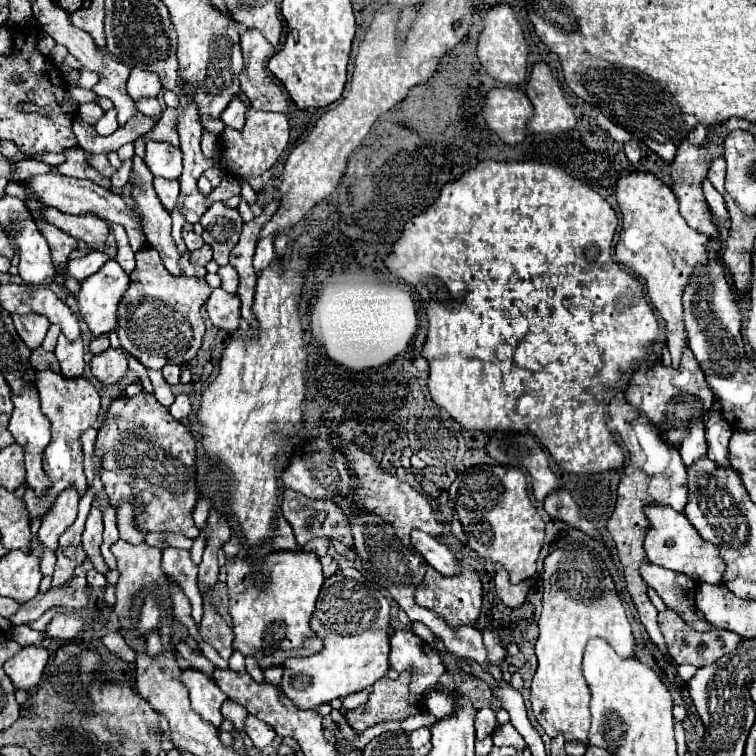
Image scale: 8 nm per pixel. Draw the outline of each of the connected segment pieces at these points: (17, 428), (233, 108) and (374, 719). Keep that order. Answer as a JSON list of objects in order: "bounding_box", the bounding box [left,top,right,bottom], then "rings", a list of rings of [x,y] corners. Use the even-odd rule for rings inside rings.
[{"bounding_box":[8,385,50,497],"rings":[[[26,385],[26,389],[24,389],[22,395],[12,395],[12,403],[14,403],[14,411],[10,415],[8,429],[14,435],[16,443],[24,449],[24,457],[26,457],[26,481],[32,487],[32,491],[36,493],[36,497],[42,497],[50,489],[48,475],[42,469],[42,453],[44,453],[46,445],[50,443],[50,421],[40,411],[38,391],[32,385]]]},{"bounding_box":[220,97,246,129],"rings":[[[234,97],[228,105],[228,109],[224,109],[224,113],[220,115],[220,119],[234,129],[242,129],[244,127],[244,113],[246,113],[246,105],[242,103],[240,97]]]},{"bounding_box":[346,677,420,733],"rings":[[[382,677],[378,683],[370,687],[368,701],[348,711],[346,719],[354,731],[362,733],[374,723],[398,721],[398,719],[406,719],[418,713],[420,713],[420,707],[412,703],[412,693],[404,695],[398,679],[392,681],[390,677]]]}]

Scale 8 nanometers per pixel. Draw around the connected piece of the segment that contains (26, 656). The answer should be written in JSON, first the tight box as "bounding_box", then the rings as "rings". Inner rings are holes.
{"bounding_box":[4,647,48,689],"rings":[[[22,647],[20,653],[16,653],[12,659],[4,663],[6,675],[12,679],[16,689],[32,689],[40,683],[42,671],[48,663],[48,651],[44,647]]]}

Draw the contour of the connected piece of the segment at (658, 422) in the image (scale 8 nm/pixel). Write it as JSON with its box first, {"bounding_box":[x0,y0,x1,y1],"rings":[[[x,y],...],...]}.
{"bounding_box":[626,347,714,447],"rings":[[[684,347],[684,357],[678,367],[668,367],[662,361],[656,361],[652,367],[636,369],[628,383],[626,399],[634,407],[638,407],[660,429],[662,437],[670,445],[678,447],[688,427],[708,415],[712,401],[714,401],[714,393],[708,389],[704,373],[698,361],[694,359],[692,351]]]}

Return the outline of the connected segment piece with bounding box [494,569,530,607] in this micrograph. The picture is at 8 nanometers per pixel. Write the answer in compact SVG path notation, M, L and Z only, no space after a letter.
M500 569L494 577L494 585L496 585L496 593L498 597L508 605L508 607L518 607L526 601L526 595L528 595L528 581L522 581L518 585L512 585L510 579L508 579L508 571L506 569Z

